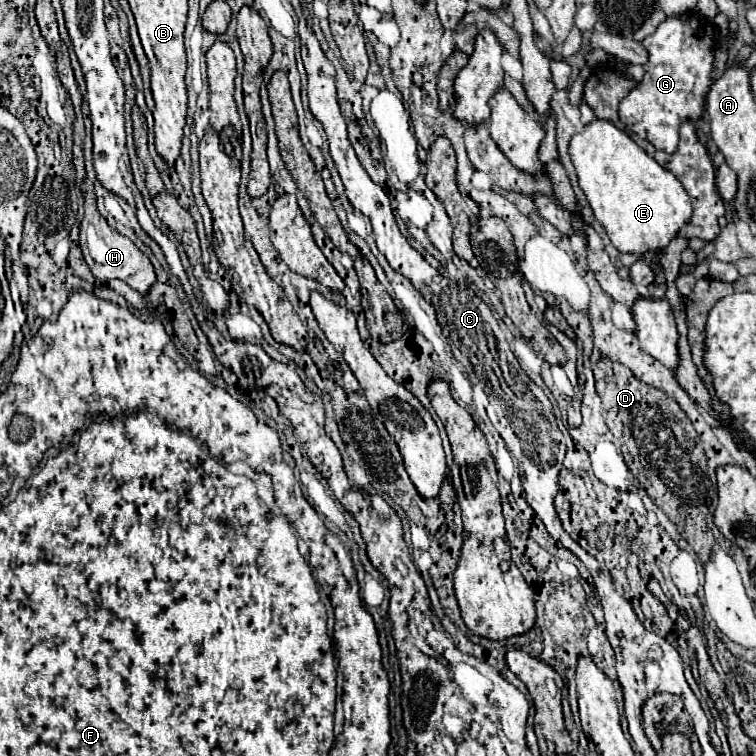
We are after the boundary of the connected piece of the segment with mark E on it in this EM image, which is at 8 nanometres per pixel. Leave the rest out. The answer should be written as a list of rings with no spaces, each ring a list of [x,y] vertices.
[[[594,119],[592,123],[584,125],[584,129],[570,139],[570,157],[578,173],[580,189],[584,191],[596,221],[606,229],[612,245],[620,253],[644,255],[648,251],[662,249],[670,243],[672,237],[676,237],[678,229],[686,221],[690,221],[692,205],[680,181],[668,169],[658,165],[654,157],[650,157],[642,147],[638,147],[626,133],[616,129],[610,121]]]

